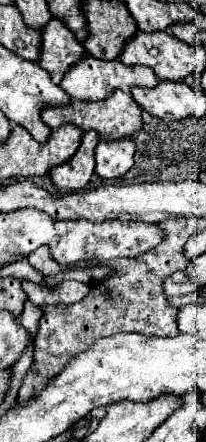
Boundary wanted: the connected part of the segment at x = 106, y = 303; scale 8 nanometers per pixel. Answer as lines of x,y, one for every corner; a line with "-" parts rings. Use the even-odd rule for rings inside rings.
178,217
162,221
160,227
164,229
166,239
156,249
138,255
134,259
110,261
108,265
114,269
114,273
108,275
98,285
92,285
90,293
80,303
68,307
58,305
44,307
44,317
40,319
40,329
34,339
34,363
18,389
18,405
24,405
28,399
38,395
44,389
44,385
52,377
56,377
72,357
90,349
96,339
124,331
158,335
158,337
178,335
176,327
178,309
166,303
162,283
174,271
188,267
188,259
184,257
184,245
190,239
190,219

